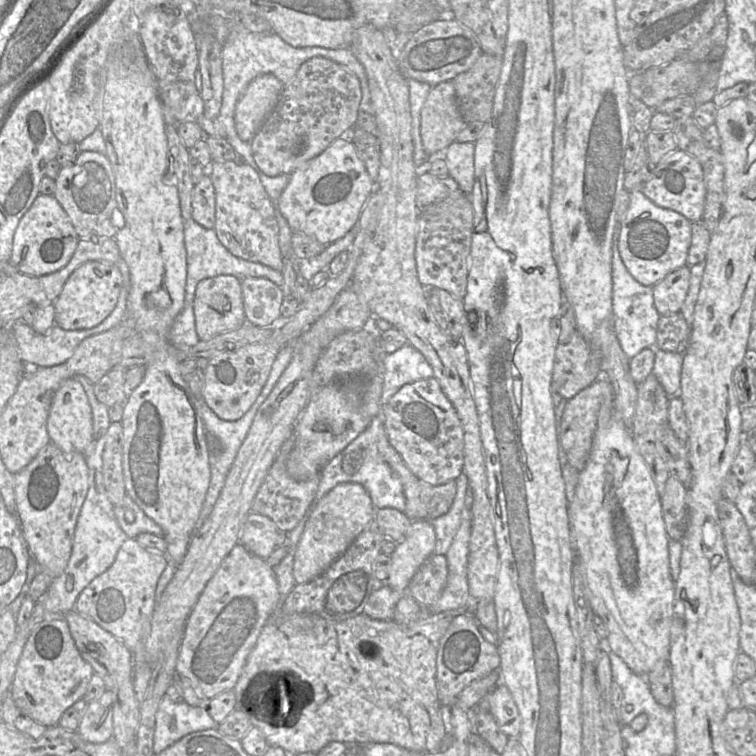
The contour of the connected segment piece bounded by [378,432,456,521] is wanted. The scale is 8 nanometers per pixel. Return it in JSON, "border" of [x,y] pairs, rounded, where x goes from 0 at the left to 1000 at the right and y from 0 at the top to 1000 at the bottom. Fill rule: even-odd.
{"border":[[[511,571],[500,585],[500,594],[520,627],[532,640],[537,660],[534,680],[544,689],[571,689],[595,673],[603,653],[602,635],[578,643],[554,635],[516,589]]]}

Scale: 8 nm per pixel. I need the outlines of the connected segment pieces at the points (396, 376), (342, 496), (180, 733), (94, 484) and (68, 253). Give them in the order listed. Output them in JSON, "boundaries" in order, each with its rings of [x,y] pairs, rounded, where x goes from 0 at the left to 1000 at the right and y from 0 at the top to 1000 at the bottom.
{"boundaries":[[[[541,455],[517,468],[508,468],[503,483],[507,497],[505,536],[534,509],[574,499],[562,472]]],[[[454,639],[440,646],[421,665],[410,681],[389,731],[388,763],[392,772],[403,772],[427,759],[495,688],[497,672],[484,649],[474,639]]],[[[218,918],[206,942],[202,995],[213,996],[249,971],[278,964],[290,964],[290,958],[282,952],[272,935],[251,934],[243,927],[233,930]]],[[[104,496],[98,500],[110,511],[122,541],[122,581],[111,597],[118,623],[118,646],[99,697],[90,746],[83,758],[69,767],[62,782],[60,807],[66,816],[85,816],[87,811],[99,807],[106,784],[123,766],[138,758],[151,745],[159,724],[169,713],[152,685],[151,668],[143,660],[136,642],[135,604],[140,574],[147,561],[143,538],[130,530],[124,520],[124,509],[114,499]]],[[[52,257],[28,287],[17,312],[12,347],[25,361],[58,365],[87,352],[101,331],[104,312],[77,265],[70,258]]]]}

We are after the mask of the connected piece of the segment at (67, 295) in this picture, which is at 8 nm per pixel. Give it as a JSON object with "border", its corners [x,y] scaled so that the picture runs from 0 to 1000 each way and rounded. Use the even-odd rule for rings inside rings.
{"border":[[[115,345],[102,353],[89,369],[70,401],[73,430],[85,437],[120,435],[136,426],[153,406],[163,366],[153,348]]]}

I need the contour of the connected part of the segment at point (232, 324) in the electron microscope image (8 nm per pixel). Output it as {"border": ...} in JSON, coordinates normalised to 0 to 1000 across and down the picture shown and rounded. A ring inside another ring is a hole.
{"border":[[[290,364],[266,370],[258,384],[257,417],[259,439],[265,450],[276,450],[296,439],[324,430],[319,370],[308,364]]]}

